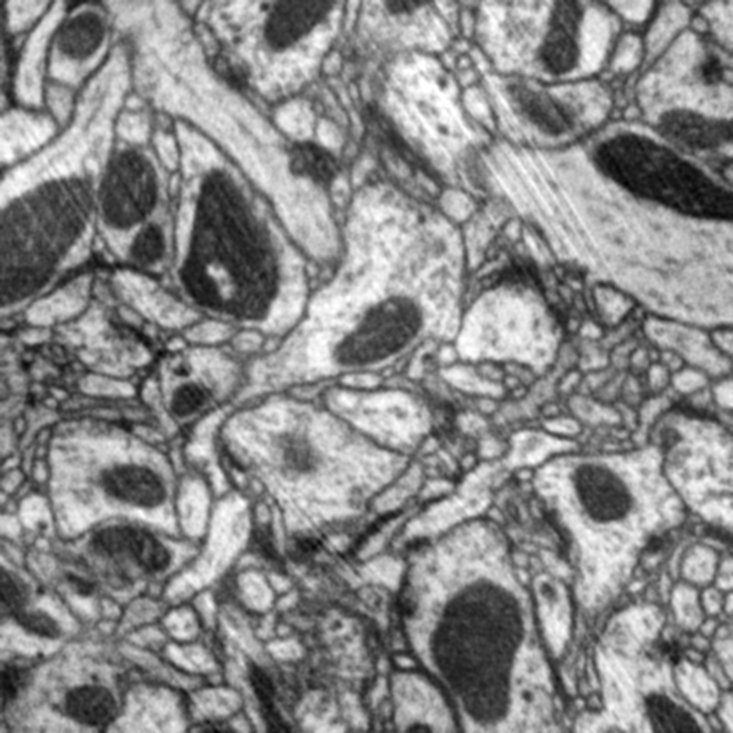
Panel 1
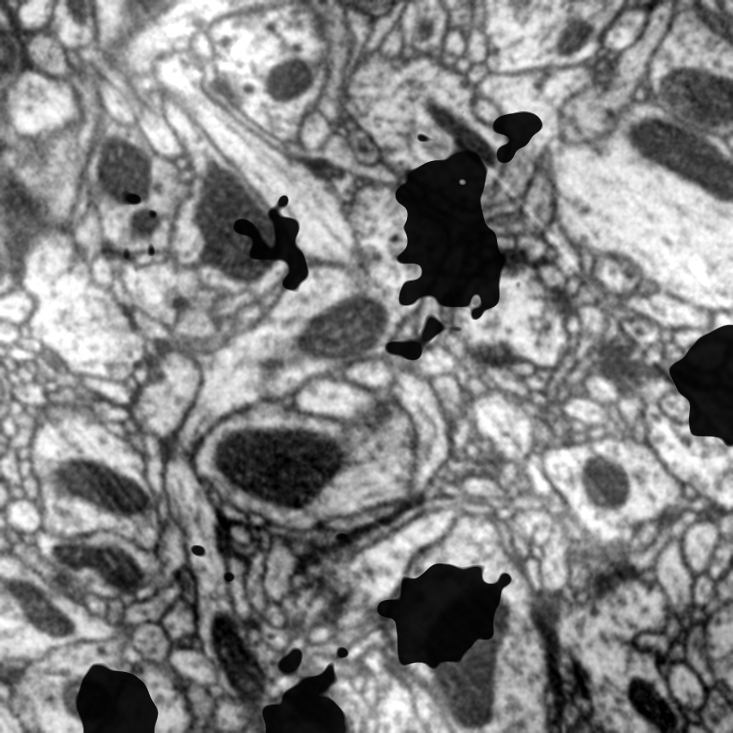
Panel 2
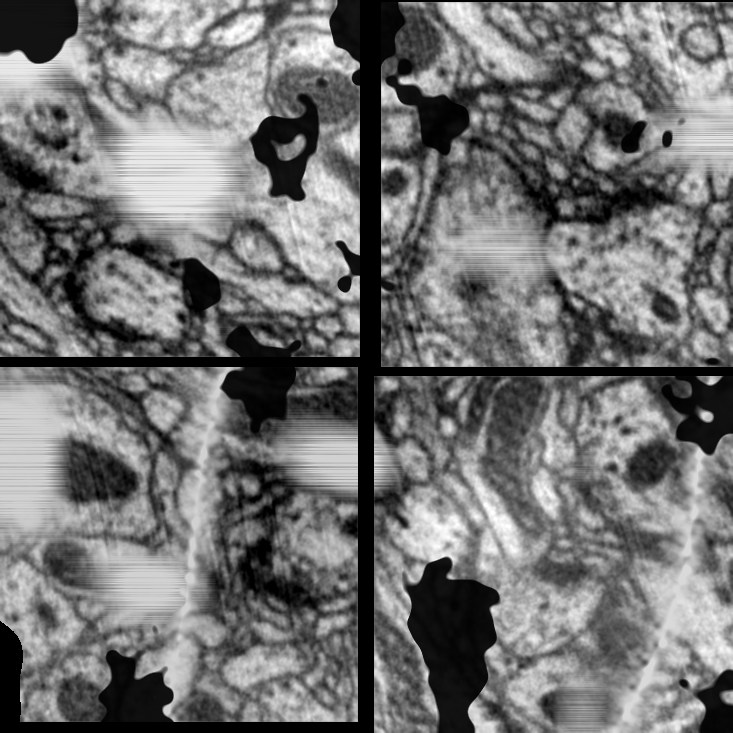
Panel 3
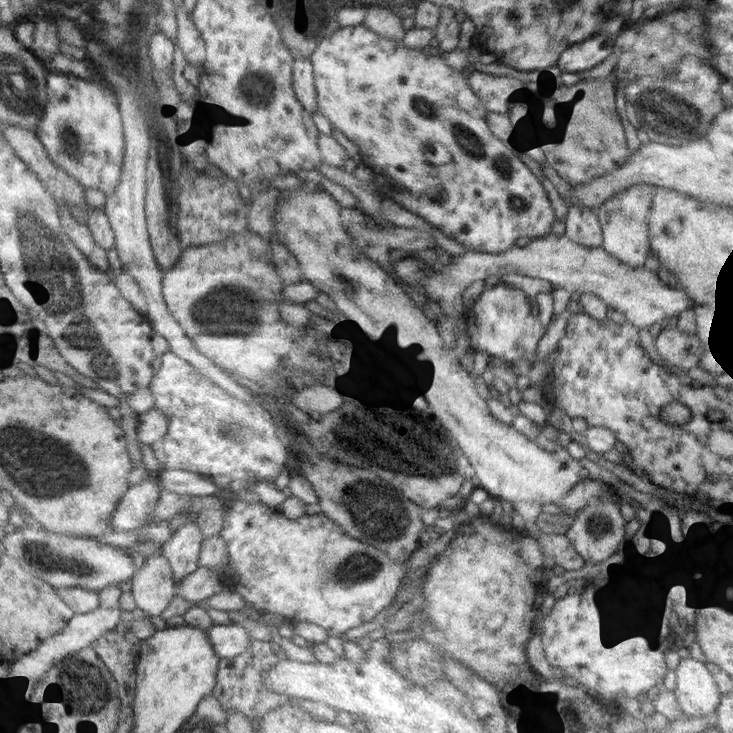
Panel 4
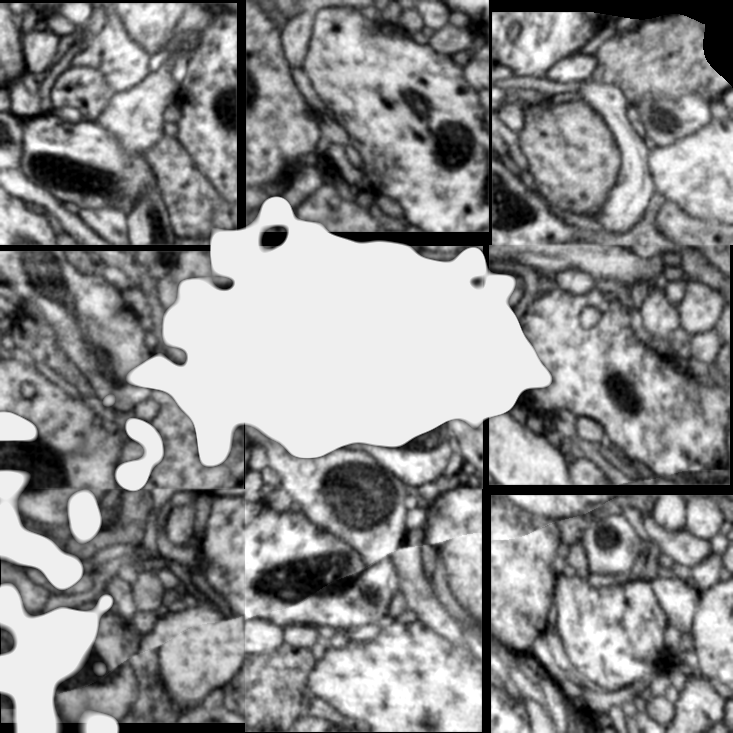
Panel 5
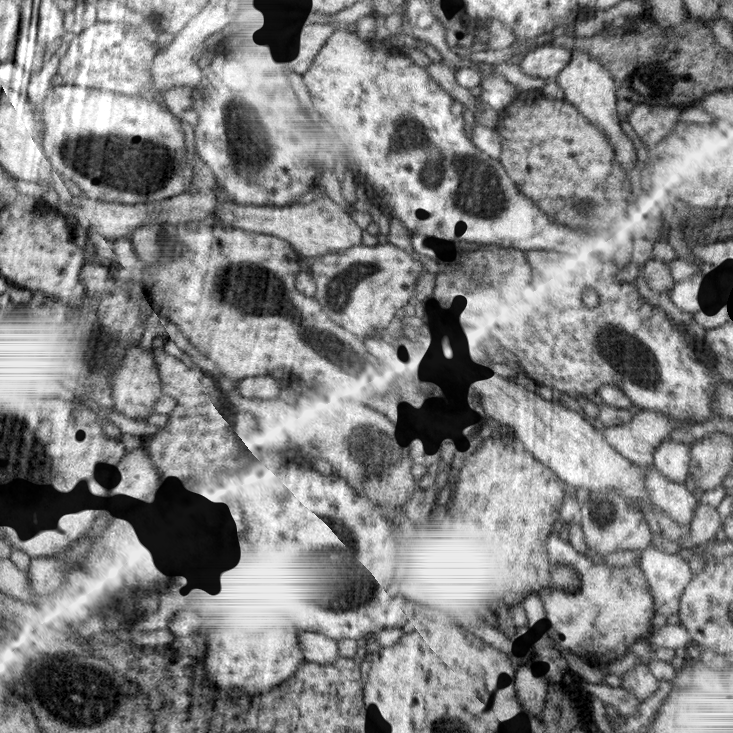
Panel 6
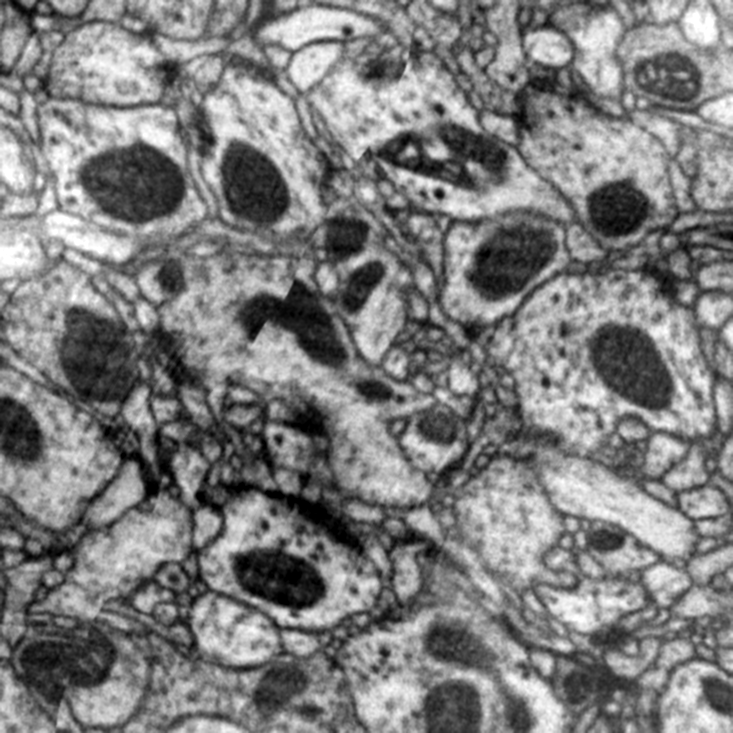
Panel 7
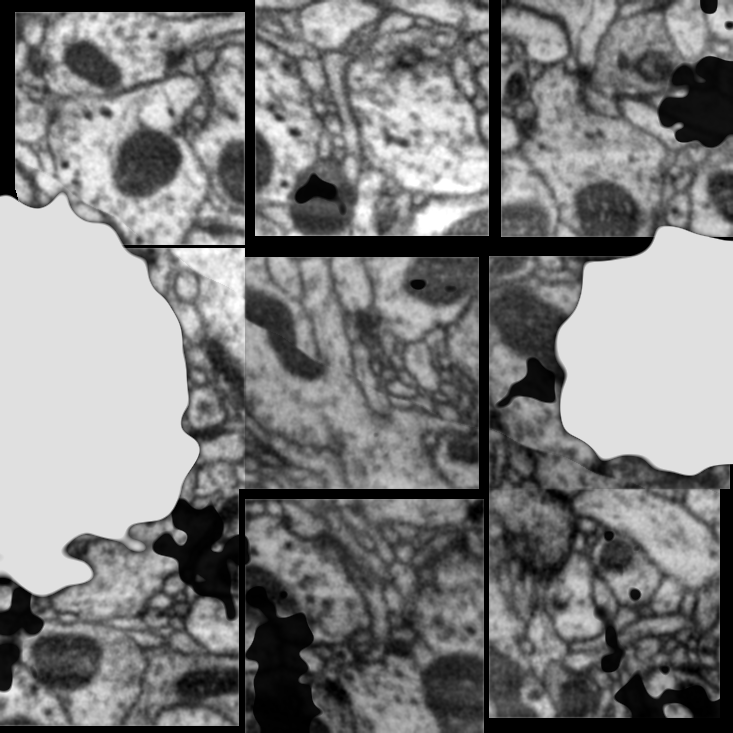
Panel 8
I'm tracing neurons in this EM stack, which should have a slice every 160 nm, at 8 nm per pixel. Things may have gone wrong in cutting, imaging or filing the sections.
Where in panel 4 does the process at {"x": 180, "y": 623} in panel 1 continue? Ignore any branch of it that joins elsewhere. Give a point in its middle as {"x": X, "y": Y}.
{"x": 183, "y": 550}

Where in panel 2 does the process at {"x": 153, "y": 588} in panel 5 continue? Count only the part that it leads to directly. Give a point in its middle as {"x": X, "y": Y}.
{"x": 173, "y": 555}

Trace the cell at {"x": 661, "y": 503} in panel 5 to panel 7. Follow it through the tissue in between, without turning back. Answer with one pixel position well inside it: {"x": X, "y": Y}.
{"x": 690, "y": 474}

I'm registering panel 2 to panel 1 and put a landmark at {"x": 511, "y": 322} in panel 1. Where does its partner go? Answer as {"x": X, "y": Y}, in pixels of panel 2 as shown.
{"x": 510, "y": 308}

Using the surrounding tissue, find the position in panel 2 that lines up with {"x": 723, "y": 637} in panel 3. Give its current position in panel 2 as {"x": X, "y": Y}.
{"x": 334, "y": 244}

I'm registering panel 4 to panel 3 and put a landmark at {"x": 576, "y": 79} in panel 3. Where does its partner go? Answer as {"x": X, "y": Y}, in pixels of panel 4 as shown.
{"x": 557, "y": 473}

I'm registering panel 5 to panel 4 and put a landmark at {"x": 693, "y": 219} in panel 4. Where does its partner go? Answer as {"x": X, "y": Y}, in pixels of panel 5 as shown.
{"x": 685, "y": 215}

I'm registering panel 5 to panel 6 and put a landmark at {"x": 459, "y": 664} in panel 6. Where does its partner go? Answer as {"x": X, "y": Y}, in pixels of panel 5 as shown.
{"x": 474, "y": 677}

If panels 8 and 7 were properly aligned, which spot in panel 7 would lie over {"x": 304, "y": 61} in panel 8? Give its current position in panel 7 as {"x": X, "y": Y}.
{"x": 302, "y": 101}

